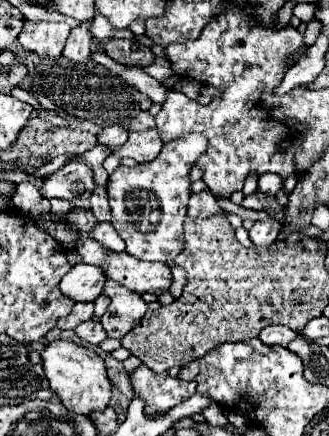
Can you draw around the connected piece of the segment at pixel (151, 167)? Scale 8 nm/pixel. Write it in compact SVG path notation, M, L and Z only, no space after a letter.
M183 136L171 144L163 144L161 154L135 168L119 166L107 184L111 204L111 224L127 244L127 254L137 260L167 262L183 250L183 218L191 196L189 172L199 154L207 150L203 136Z

